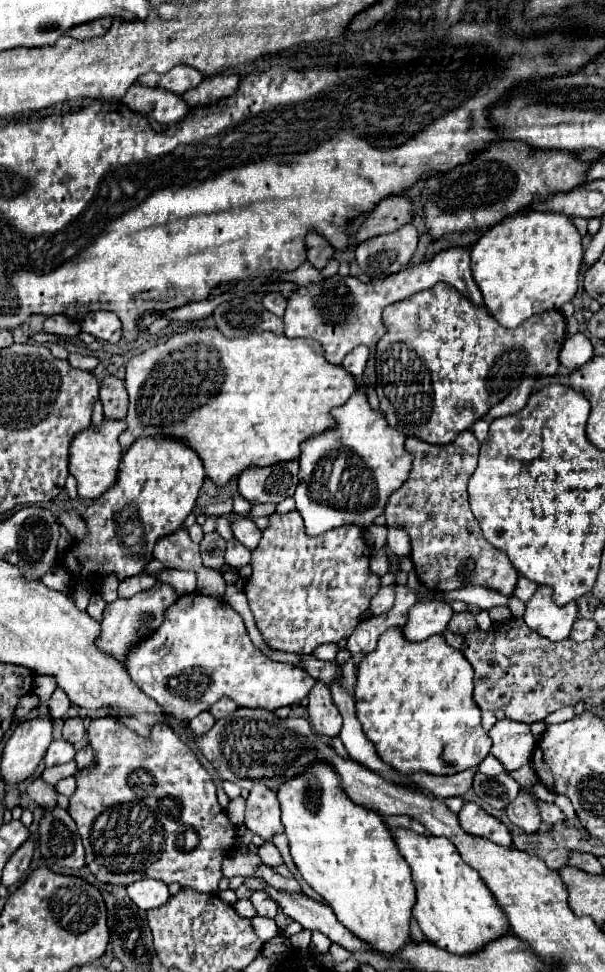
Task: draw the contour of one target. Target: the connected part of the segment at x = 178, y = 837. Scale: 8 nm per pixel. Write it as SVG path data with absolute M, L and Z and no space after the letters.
M115 716L93 718L89 724L89 744L93 746L93 764L75 774L77 790L69 796L67 812L75 820L89 870L103 884L129 886L141 878L157 878L165 884L181 884L201 894L215 894L221 880L221 862L235 848L235 824L229 824L225 810L215 796L215 784L201 766L197 754L185 746L167 724L151 728L149 738L141 738Z

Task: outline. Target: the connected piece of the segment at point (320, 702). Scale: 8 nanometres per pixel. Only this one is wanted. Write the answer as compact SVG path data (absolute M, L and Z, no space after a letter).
M321 680L315 682L315 686L309 692L309 724L315 728L317 734L325 736L337 736L341 730L341 714L331 698L329 686Z

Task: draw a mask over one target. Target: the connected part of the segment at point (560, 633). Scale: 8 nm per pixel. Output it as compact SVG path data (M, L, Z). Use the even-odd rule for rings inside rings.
M539 586L537 594L527 602L527 610L523 614L525 624L549 638L551 642L567 640L571 636L571 628L579 618L577 602L569 602L565 606L557 606L553 602L553 592L549 586Z

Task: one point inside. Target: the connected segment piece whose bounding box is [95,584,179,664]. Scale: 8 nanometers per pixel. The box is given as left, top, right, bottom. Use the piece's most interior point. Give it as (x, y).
(127, 622)

